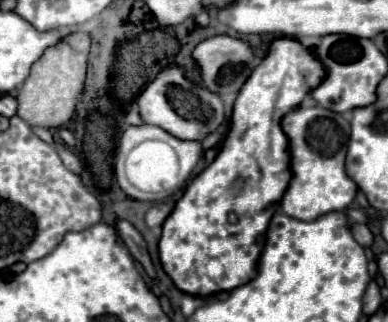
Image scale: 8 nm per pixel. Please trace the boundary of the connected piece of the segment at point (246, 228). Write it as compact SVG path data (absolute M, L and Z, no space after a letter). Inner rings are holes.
M279 37L271 41L269 53L259 67L251 71L251 79L247 79L235 99L231 127L219 143L215 161L189 183L173 213L163 223L159 255L165 273L173 279L177 289L191 295L211 295L235 289L255 275L255 263L259 263L259 255L263 253L263 243L267 239L267 223L279 209L281 197L291 179L289 137L281 129L281 119L299 107L303 97L323 81L323 75L327 75L327 71L323 71L323 63L315 59L315 47L305 47L293 37Z

